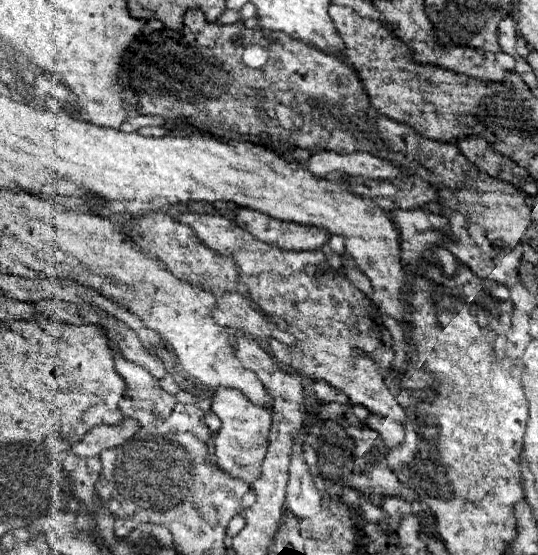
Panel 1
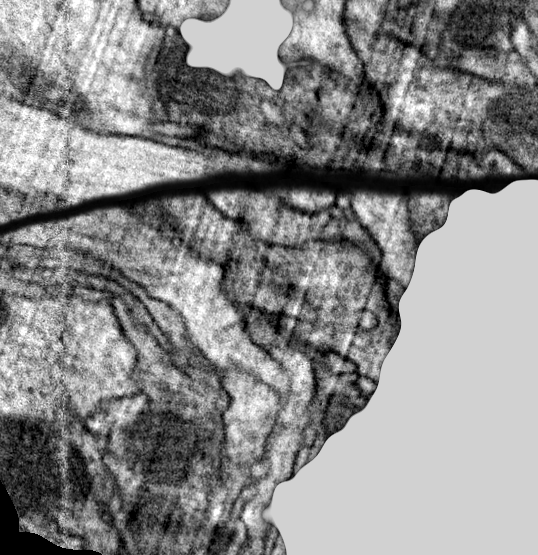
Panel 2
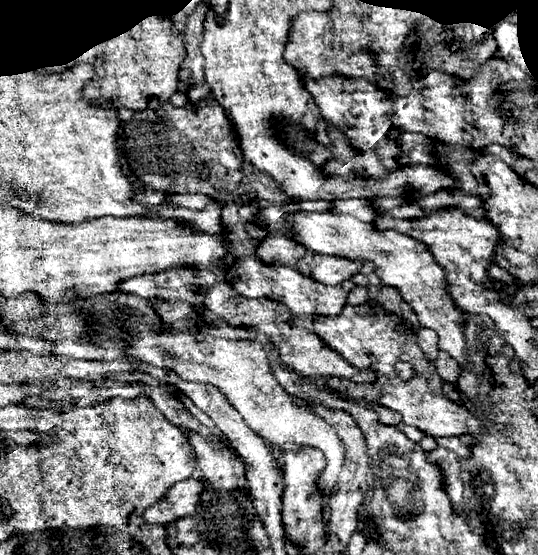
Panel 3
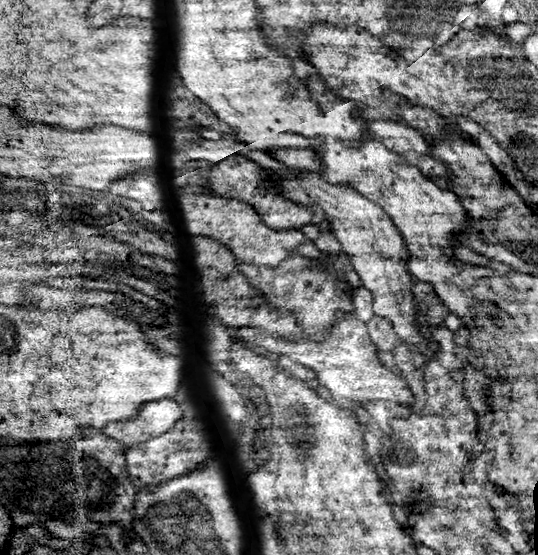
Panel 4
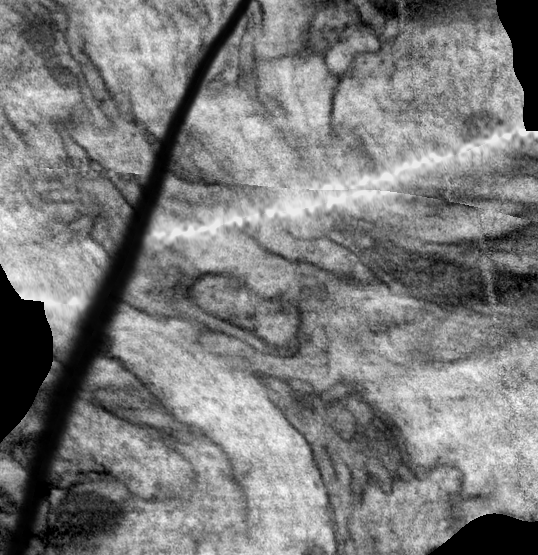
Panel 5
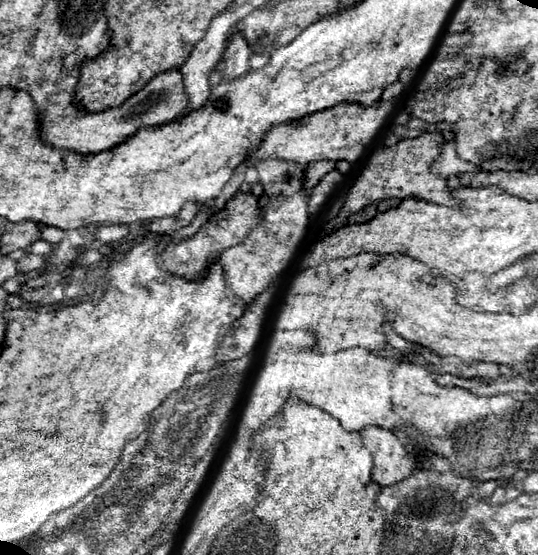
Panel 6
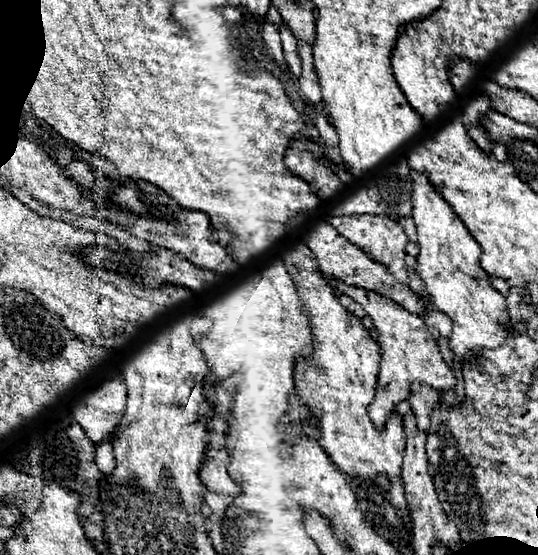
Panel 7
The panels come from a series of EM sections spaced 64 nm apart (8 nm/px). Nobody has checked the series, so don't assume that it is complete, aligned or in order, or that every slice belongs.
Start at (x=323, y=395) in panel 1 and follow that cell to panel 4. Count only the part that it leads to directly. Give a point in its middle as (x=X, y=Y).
(x=302, y=373)

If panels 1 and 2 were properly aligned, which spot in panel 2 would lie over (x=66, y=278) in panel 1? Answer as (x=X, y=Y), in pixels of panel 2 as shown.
(x=74, y=247)

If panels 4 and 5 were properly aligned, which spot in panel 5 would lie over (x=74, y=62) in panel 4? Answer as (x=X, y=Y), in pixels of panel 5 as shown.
(x=466, y=433)

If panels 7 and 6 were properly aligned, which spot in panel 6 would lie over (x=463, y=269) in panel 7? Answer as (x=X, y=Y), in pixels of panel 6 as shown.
(x=370, y=119)

